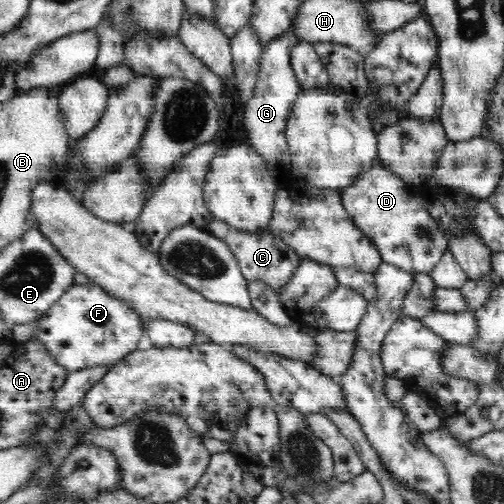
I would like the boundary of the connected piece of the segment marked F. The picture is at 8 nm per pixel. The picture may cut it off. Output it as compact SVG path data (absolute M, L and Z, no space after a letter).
M90 282L89 285L74 284L66 290L37 322L32 338L41 342L42 349L53 358L53 362L68 372L76 372L117 364L138 350L143 334L140 315L132 305Z

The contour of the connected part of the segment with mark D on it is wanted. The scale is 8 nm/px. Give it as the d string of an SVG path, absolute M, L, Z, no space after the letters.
M376 165L364 171L352 186L340 191L341 202L361 233L370 238L370 242L378 249L379 256L386 264L397 266L398 269L412 273L428 273L448 251L448 237L441 232L439 222L429 215L427 204L422 197L416 198L409 192L409 185L394 175L391 170Z

